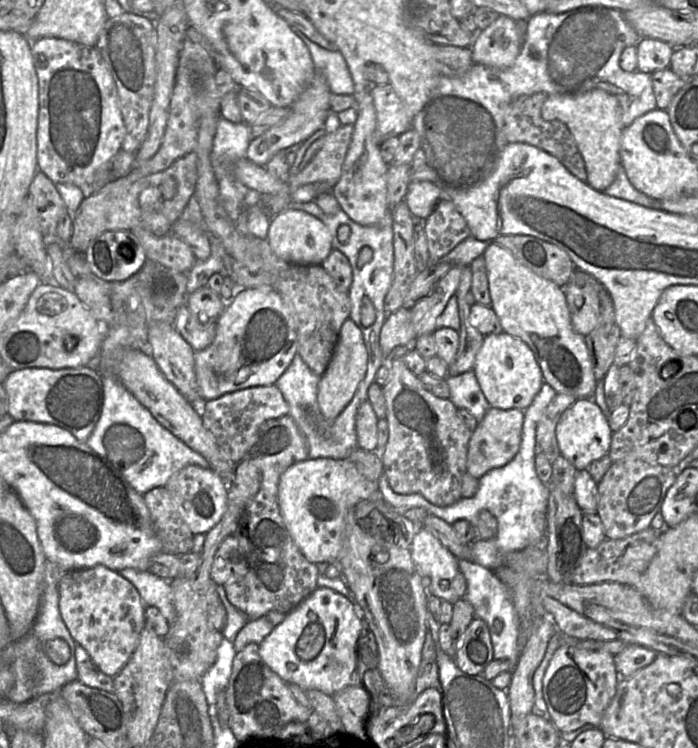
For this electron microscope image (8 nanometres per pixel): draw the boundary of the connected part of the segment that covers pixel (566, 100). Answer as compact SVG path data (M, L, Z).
M593 89L578 96L550 94L541 108L541 116L548 121L558 120L571 132L584 159L587 183L604 192L615 180L622 165L620 145L623 129L622 110L618 99L601 89Z

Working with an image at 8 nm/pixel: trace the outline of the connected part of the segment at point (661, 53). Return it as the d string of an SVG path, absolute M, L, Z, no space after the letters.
M641 38L636 49L637 70L651 74L669 68L675 48L658 39Z

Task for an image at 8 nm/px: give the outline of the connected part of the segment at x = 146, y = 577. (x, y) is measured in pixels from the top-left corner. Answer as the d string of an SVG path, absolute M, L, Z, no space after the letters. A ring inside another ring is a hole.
M134 568L122 569L119 573L138 590L146 606L158 608L169 626L174 623L176 610L169 580Z

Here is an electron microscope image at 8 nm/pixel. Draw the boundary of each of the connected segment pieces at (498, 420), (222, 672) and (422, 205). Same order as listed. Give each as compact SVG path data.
M490 407L470 438L466 473L479 479L488 471L509 463L518 453L522 439L524 410Z
M223 637L217 650L216 661L202 677L201 685L209 705L214 705L218 693L226 690L236 653L233 643Z
M411 181L405 195L405 202L414 217L425 219L442 198L446 197L440 184Z

